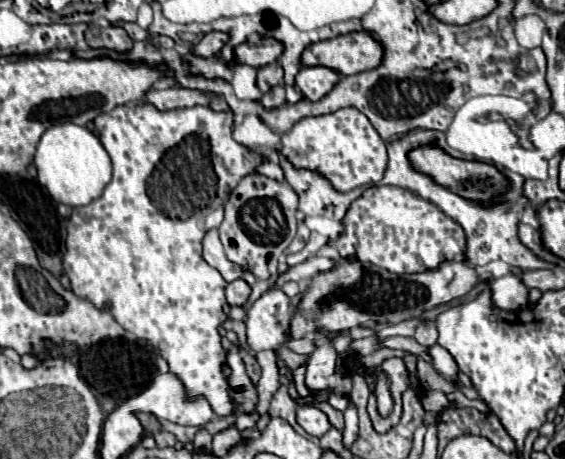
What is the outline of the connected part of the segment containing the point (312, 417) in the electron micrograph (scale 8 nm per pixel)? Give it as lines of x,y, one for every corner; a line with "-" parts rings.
301,406
301,408
297,408
297,422
299,422
299,426
307,434
317,436
317,438
323,436
331,428
327,416
321,410
313,408
313,406

